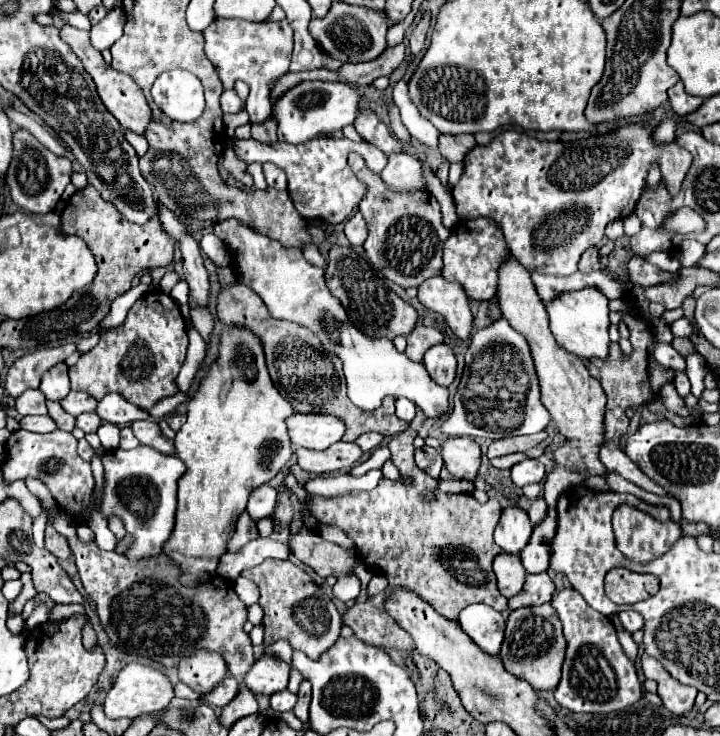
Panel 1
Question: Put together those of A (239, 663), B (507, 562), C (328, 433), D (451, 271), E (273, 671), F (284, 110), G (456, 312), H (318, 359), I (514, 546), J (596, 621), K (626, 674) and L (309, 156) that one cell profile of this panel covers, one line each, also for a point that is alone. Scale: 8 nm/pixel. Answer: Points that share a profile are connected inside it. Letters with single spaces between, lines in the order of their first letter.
A
B
C
D
E
F
G
H
I
J K
L

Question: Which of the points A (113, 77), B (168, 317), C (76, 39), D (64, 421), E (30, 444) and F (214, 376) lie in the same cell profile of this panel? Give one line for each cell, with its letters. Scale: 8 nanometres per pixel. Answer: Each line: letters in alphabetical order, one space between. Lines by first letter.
A C
B
D
E
F

